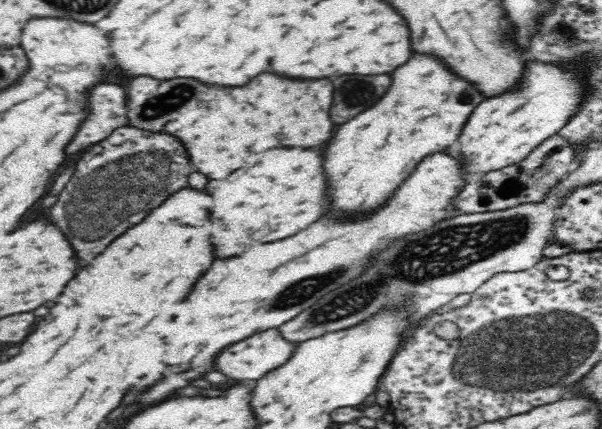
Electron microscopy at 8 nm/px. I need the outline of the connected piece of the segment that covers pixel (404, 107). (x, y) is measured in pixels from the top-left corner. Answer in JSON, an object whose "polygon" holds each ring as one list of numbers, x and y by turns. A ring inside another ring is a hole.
{"polygon":[[416,52,406,64,392,72,392,86,382,96,382,100,342,124,328,146,326,170,330,176,330,192,334,194,334,210,372,210,384,204,392,190,408,176,408,172,422,160,423,156,446,150,458,140,464,124,484,100,484,94,466,78,454,74,454,70,444,62,444,58,434,54]]}

